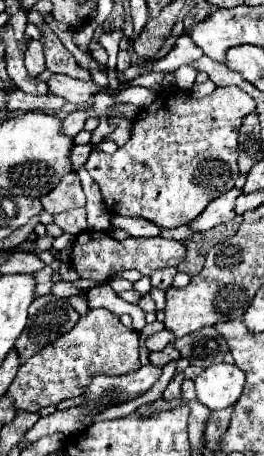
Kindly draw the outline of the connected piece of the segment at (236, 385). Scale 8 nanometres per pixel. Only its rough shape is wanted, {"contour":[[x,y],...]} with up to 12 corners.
{"contour":[[235,364],[209,366],[195,378],[197,400],[233,406],[245,374]]}

